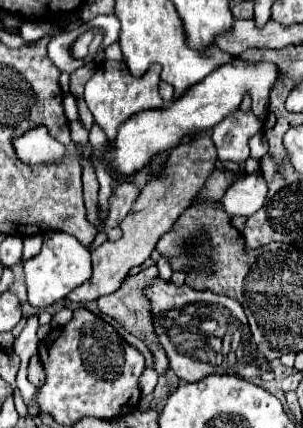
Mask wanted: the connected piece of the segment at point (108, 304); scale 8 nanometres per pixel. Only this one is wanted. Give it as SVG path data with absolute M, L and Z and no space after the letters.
M152 264L150 268L146 268L146 270L142 270L142 272L136 274L136 276L128 276L116 292L98 298L98 306L100 306L100 310L102 310L104 314L110 314L112 318L116 318L130 334L142 338L142 340L148 344L148 348L152 350L154 360L156 360L156 364L154 364L156 372L158 372L158 374L164 374L166 368L168 368L168 358L166 358L166 352L162 350L158 338L156 338L156 334L154 334L152 318L150 318L150 304L148 304L148 300L144 298L144 288L146 288L148 280L154 280L156 276L158 276L158 268L156 268L154 264Z

